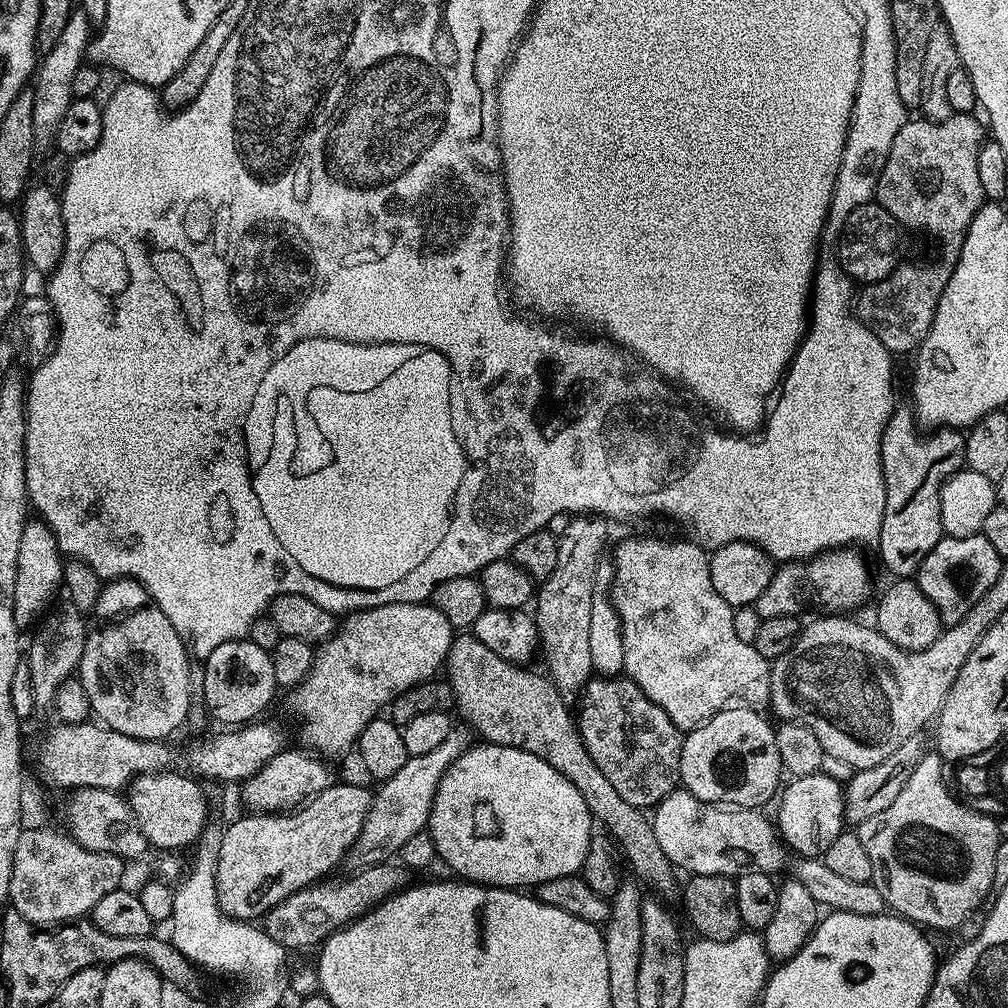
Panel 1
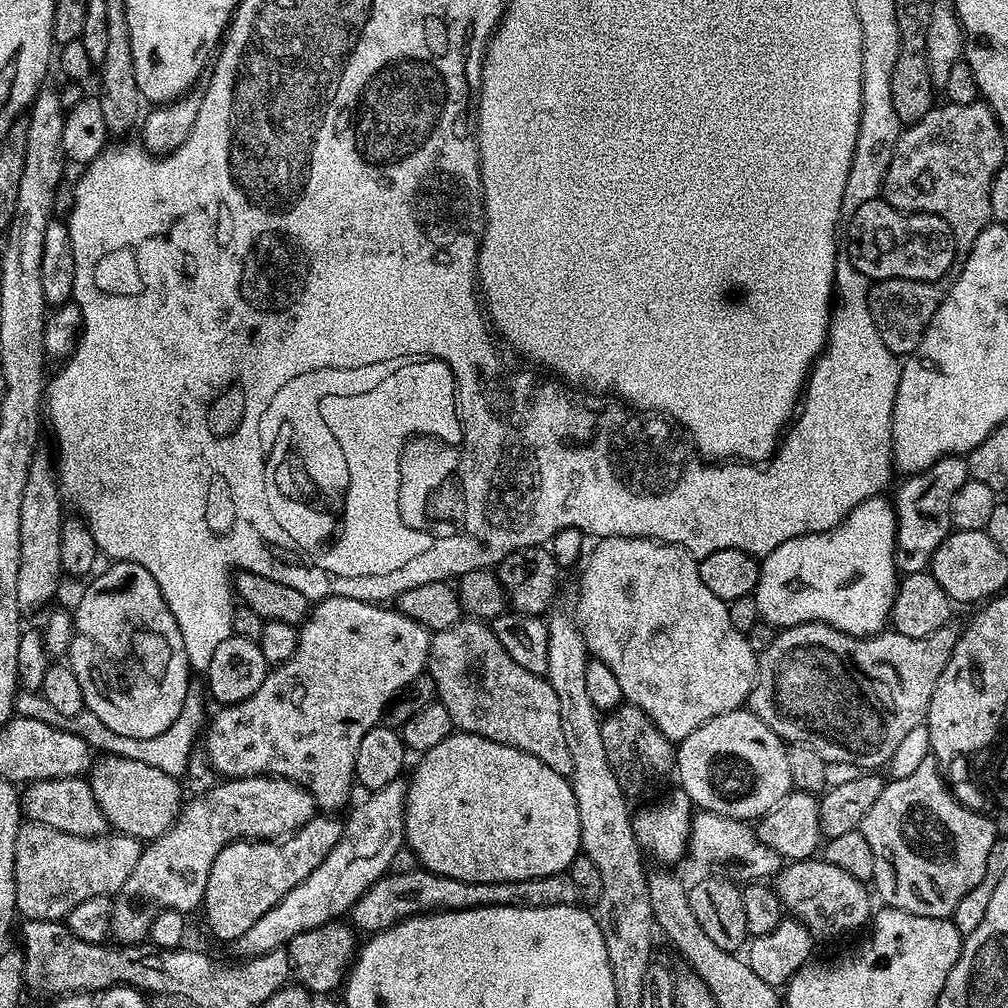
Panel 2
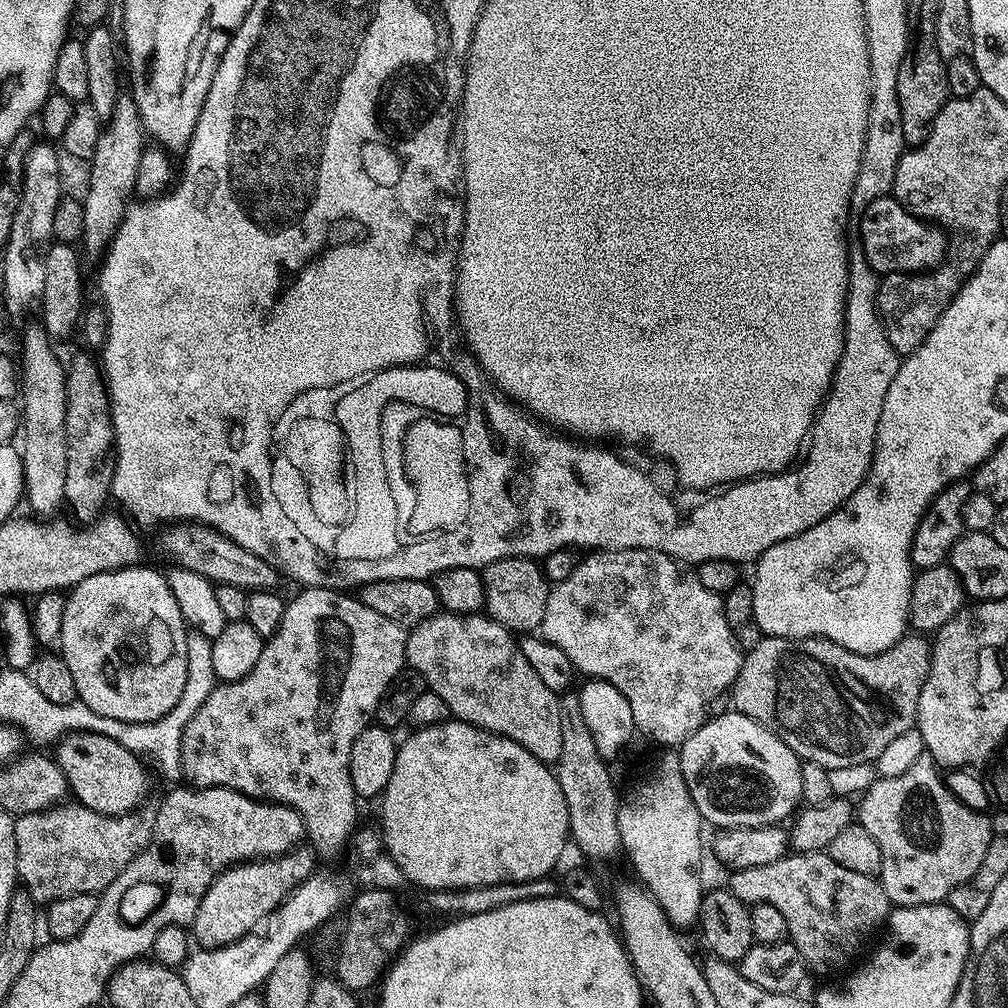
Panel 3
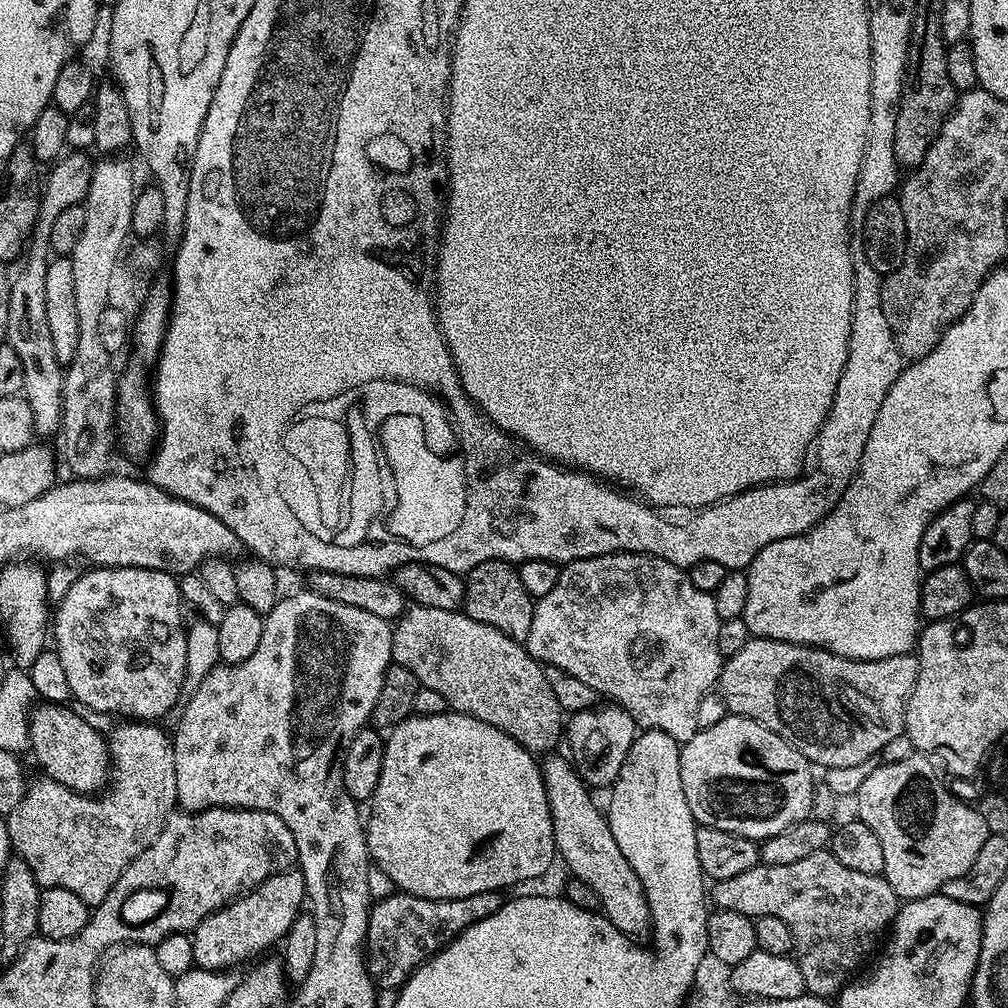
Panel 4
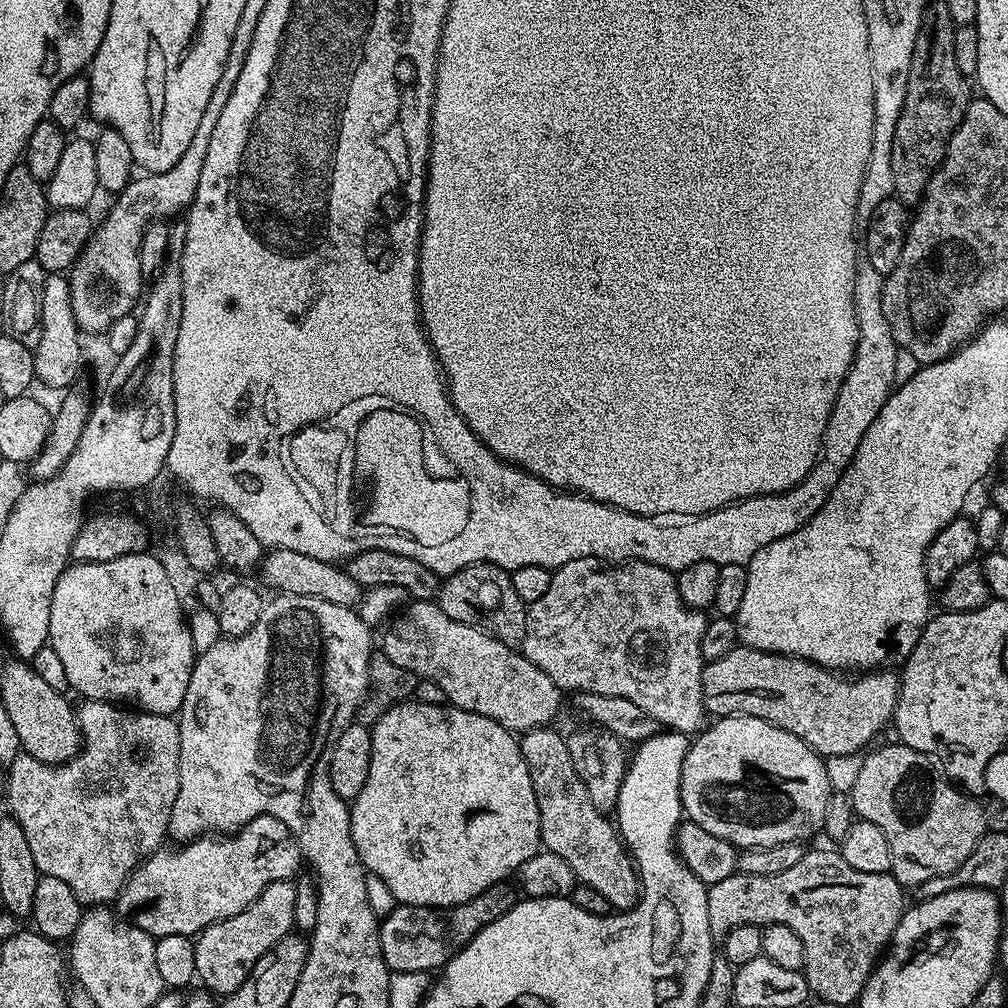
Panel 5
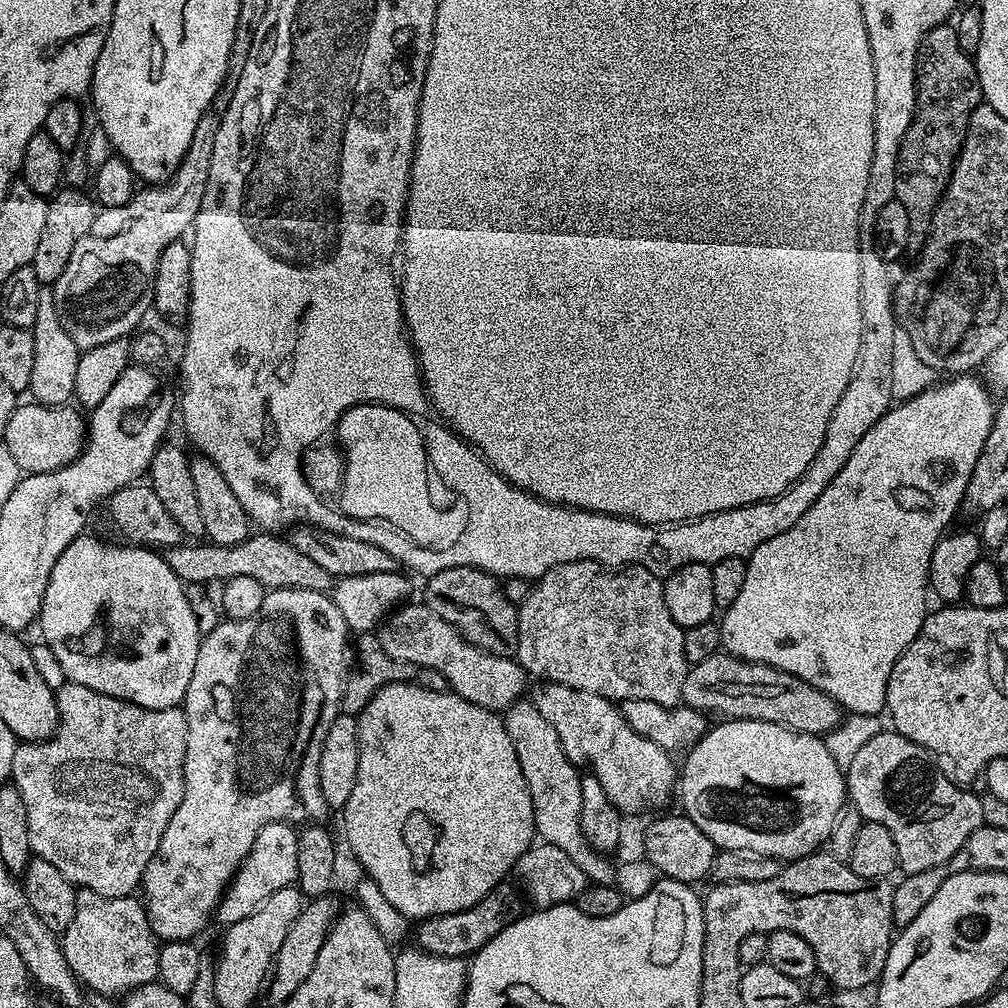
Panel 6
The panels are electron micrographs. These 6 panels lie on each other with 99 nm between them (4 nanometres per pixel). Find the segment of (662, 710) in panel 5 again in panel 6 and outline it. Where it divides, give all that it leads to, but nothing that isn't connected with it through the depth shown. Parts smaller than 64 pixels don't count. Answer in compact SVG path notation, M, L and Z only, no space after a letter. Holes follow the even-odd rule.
M579 560L566 562L562 566L554 566L544 576L539 577L531 585L528 597L518 605L518 650L514 657L517 664L528 673L529 677L549 684L570 686L574 690L586 690L599 696L604 696L613 702L626 700L649 700L658 702L667 708L675 708L681 703L682 682L686 682L686 674L690 667L684 649L684 629L670 618L670 610L666 610L666 598L661 577L655 576L650 570L635 566L624 566L617 570L612 566L605 566L593 560Z

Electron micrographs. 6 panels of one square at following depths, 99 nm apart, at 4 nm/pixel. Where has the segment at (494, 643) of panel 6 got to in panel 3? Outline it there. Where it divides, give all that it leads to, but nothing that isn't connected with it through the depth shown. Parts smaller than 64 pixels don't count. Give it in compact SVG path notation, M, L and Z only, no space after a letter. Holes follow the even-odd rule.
M507 556L485 564L482 569L484 577L483 611L494 622L513 634L532 634L542 622L546 610L546 598L550 583L544 575L541 565L535 559L526 556Z

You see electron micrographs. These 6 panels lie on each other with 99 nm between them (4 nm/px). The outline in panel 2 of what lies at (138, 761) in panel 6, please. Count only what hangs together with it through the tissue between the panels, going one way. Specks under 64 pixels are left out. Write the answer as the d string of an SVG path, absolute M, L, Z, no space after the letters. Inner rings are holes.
M21 823L14 842L17 913L24 920L63 921L78 902L119 893L134 866L138 866L141 851L141 841L132 836L75 836L50 826Z

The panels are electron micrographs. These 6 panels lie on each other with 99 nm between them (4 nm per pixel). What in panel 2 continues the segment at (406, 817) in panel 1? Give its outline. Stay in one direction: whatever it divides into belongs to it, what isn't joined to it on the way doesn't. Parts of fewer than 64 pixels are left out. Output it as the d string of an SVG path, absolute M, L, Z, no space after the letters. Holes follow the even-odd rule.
M398 779L386 786L369 791L365 796L368 797L349 814L334 850L330 850L330 854L326 854L326 858L322 858L318 870L314 870L314 874L310 874L310 878L298 882L298 886L294 886L294 890L290 890L290 894L286 894L286 898L282 898L282 902L278 902L270 910L266 910L266 914L262 918L258 918L258 922L254 922L254 926L250 926L250 930L246 930L246 934L242 934L236 939L234 948L241 952L239 954L241 957L251 958L272 952L278 946L290 942L290 938L302 934L307 928L317 928L323 924L339 921L343 917L340 916L343 912L344 915L351 913L358 898L362 898L362 894L366 894L366 890L370 890L370 886L374 886L374 882L378 882L386 875L390 869L390 858L394 858L394 853L399 848L405 847L406 844L404 803L408 797L408 784L403 779Z

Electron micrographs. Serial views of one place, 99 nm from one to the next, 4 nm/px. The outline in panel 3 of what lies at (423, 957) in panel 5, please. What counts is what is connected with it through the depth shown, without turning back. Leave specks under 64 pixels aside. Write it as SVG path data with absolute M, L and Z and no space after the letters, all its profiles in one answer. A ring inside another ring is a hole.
M371 886L365 889L365 892L357 891L351 897L343 913L344 929L336 944L334 978L353 994L360 994L363 988L370 987L372 983L375 985L381 979L382 973L400 955L400 949L408 943L412 934L408 916L396 909L395 895L392 892Z

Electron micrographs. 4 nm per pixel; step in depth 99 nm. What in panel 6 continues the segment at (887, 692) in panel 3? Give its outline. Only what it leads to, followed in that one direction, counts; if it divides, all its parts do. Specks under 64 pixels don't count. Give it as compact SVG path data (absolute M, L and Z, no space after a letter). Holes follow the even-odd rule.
M723 650L706 658L706 662L689 667L686 682L682 682L680 698L687 707L705 714L720 711L724 718L774 722L783 728L811 736L823 737L833 732L842 719L840 705L822 690L810 686L810 682L769 664L739 660Z

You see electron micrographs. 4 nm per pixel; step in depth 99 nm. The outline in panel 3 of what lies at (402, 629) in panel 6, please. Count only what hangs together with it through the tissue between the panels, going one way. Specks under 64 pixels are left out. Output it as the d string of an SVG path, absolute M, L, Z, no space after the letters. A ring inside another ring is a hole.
M441 611L416 625L407 637L404 655L407 667L423 678L427 691L438 694L438 698L446 702L449 713L455 719L510 738L518 742L518 746L530 750L530 754L543 764L555 765L562 746L560 696L542 683L542 678L534 674L530 662L522 658L522 650L513 633L486 614L457 616L454 612Z

